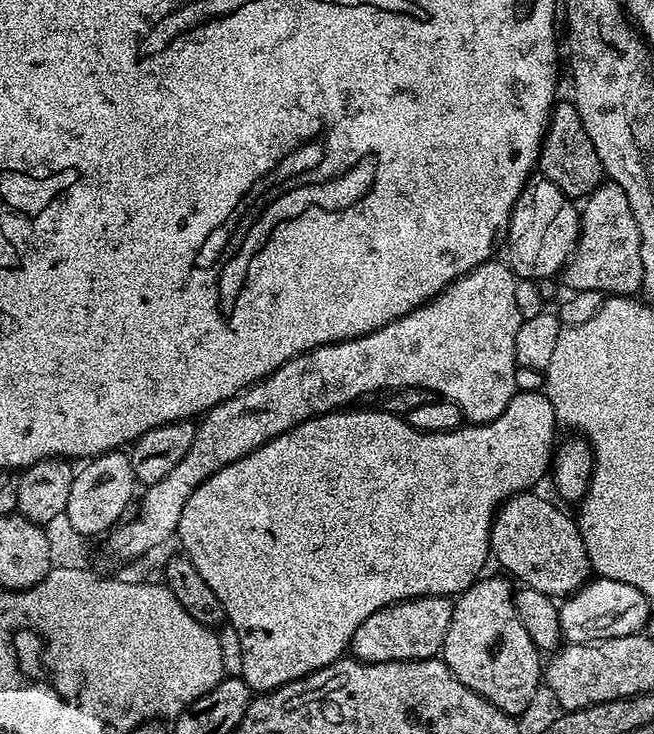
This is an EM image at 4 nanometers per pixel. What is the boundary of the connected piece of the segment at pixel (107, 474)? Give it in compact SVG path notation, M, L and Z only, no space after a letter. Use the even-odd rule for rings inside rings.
M123 451L106 452L87 461L83 469L77 471L70 486L70 502L66 502L64 513L69 516L74 530L83 538L103 537L109 530L121 523L124 511L138 489L138 481L132 469L132 457Z

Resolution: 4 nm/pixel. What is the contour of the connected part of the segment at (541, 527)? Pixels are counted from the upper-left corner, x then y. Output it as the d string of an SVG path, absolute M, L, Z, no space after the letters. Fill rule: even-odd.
M532 490L519 492L496 511L492 520L490 556L505 568L503 571L513 581L523 587L533 588L553 598L570 596L588 583L593 575L580 526L559 508L559 503L551 504L546 497L536 494Z

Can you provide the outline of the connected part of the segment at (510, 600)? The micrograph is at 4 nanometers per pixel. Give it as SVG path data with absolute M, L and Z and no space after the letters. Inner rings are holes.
M488 576L476 581L455 597L450 618L450 630L446 630L442 659L444 665L472 692L476 692L486 702L498 706L506 715L520 718L520 715L532 704L536 691L542 688L542 653L535 642L526 634L522 622L518 622L514 584L511 579L500 576Z

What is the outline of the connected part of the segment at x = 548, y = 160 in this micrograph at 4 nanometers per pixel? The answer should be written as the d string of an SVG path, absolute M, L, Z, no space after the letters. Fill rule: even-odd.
M571 99L563 100L552 106L548 129L544 132L544 141L540 147L538 172L562 194L571 198L587 198L605 179L604 167L598 158L598 150L594 150L594 142L590 142L590 134L586 134L586 126L582 126L582 114L578 114Z

